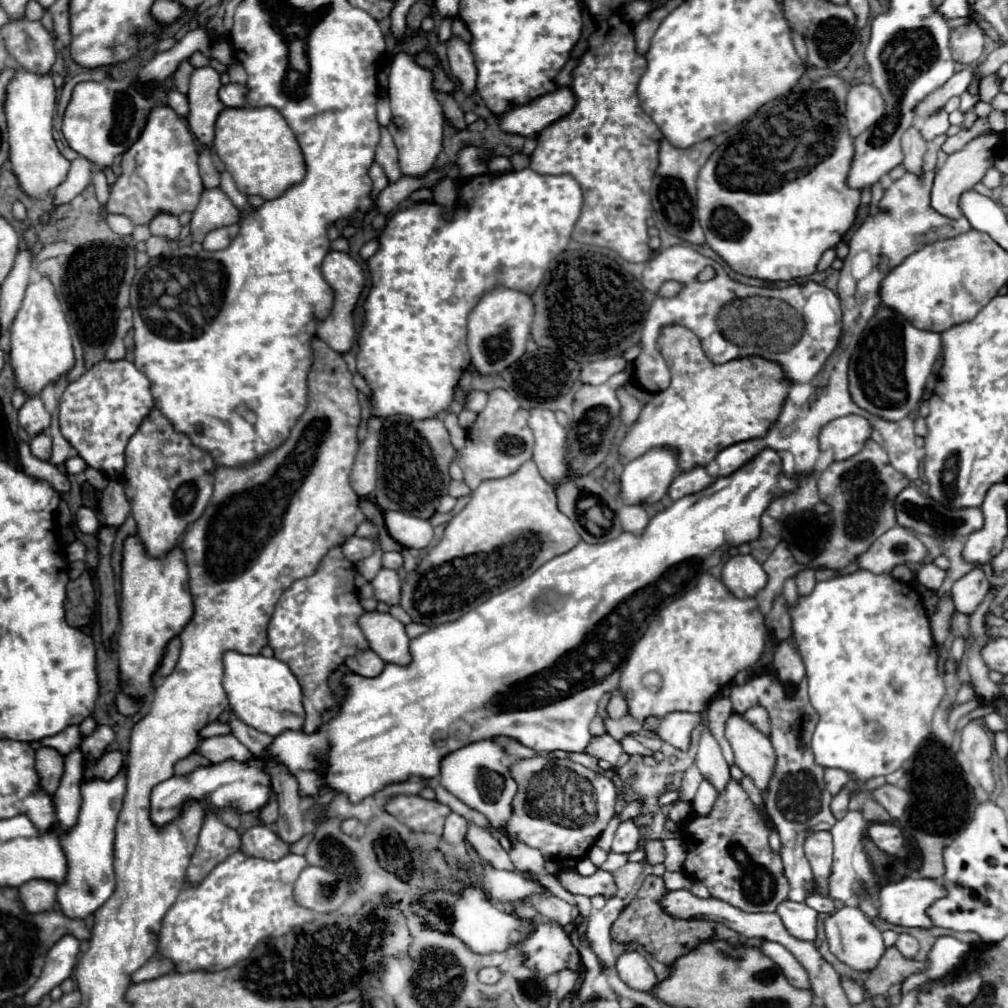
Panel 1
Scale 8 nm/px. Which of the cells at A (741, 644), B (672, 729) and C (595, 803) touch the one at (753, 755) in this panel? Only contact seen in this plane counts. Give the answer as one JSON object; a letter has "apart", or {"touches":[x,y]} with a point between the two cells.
{"A":"apart","B":"apart","C":"apart"}

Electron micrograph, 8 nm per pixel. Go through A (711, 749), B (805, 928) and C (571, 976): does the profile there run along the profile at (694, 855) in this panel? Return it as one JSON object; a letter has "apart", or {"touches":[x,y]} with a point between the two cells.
{"A":{"touches":[726,787]},"B":{"touches":[780,903]},"C":"apart"}

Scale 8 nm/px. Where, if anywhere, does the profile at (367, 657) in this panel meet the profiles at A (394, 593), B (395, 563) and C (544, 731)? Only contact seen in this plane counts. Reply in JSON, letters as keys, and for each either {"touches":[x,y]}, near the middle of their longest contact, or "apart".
{"A":"apart","B":"apart","C":{"touches":[369,677]}}

